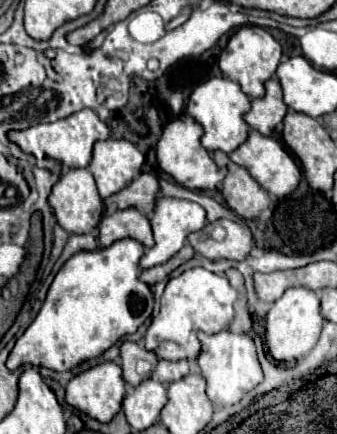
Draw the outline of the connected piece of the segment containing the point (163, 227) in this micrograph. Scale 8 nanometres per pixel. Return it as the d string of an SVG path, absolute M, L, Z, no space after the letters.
M162 195L156 201L156 209L154 209L154 213L150 217L150 225L152 225L152 231L154 231L156 245L152 249L148 249L144 253L144 257L140 259L142 269L156 267L156 265L162 265L164 261L170 261L182 249L182 245L186 243L186 237L190 233L194 233L194 231L200 231L206 225L206 211L200 205L192 203L192 201Z

